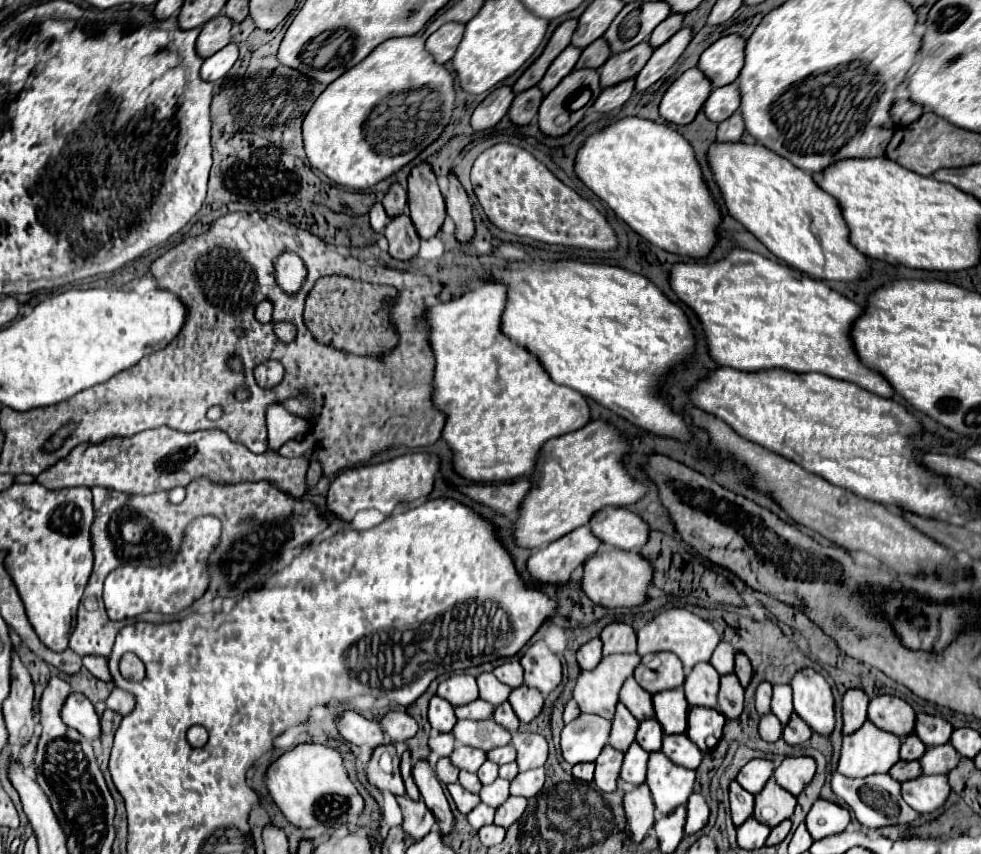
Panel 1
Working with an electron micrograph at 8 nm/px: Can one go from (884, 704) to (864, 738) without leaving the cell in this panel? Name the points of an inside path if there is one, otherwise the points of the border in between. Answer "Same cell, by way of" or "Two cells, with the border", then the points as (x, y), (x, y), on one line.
Two cells, with the border (869, 720), (879, 729), (894, 733), (902, 740)

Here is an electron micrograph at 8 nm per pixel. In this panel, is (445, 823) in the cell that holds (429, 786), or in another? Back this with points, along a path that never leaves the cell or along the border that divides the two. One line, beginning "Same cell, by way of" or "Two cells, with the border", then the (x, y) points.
Same cell, by way of (442, 805)

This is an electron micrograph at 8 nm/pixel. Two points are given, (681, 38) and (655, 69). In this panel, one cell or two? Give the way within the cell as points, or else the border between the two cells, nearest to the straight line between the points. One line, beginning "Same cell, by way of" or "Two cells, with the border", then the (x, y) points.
Same cell, by way of (662, 64)

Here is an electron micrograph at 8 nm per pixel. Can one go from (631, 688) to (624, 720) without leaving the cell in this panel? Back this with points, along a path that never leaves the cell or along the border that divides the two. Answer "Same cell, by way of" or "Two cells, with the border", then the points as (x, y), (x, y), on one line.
Two cells, with the border (620, 703), (623, 703), (623, 705), (625, 705), (625, 707), (627, 707), (627, 709), (629, 709), (629, 711), (631, 711), (631, 713), (640, 722)

